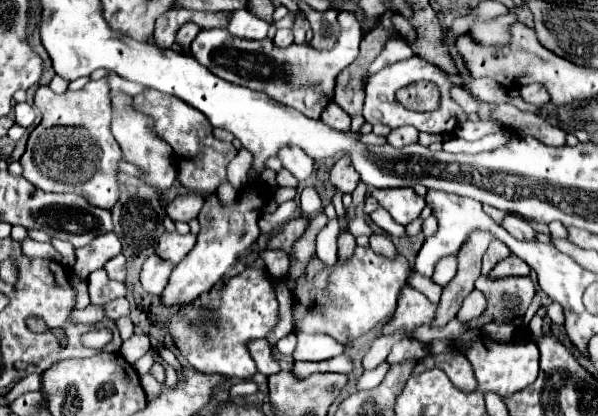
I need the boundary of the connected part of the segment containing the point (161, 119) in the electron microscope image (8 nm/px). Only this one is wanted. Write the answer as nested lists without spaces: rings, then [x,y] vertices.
[[[145,90],[133,98],[135,108],[155,118],[155,132],[177,152],[177,176],[183,176],[183,186],[189,190],[217,190],[219,182],[225,178],[225,166],[233,158],[233,144],[215,140],[211,134],[211,124],[203,112],[191,108],[175,96],[165,96],[155,90]]]

